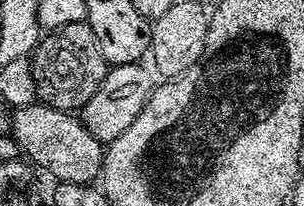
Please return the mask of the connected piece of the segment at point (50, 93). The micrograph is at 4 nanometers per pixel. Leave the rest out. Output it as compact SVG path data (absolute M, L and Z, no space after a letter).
M87 20L64 25L61 29L51 30L47 35L41 36L40 44L36 46L30 60L37 98L50 107L69 111L84 108L90 95L98 91L110 68L98 47L98 39L94 39L94 31L90 31Z

